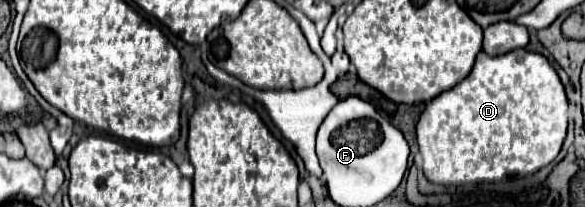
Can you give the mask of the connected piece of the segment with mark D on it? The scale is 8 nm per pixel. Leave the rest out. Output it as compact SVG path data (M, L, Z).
M520 48L502 56L480 52L466 80L426 104L416 134L426 178L464 184L538 172L558 156L566 128L568 98L554 66L546 56Z

